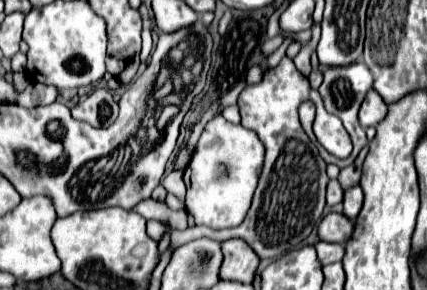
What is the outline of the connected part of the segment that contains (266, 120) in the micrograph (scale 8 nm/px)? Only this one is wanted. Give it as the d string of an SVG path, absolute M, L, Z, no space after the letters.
M283 57L275 69L267 71L261 83L249 85L241 91L239 95L239 107L243 115L241 123L245 129L255 131L265 147L263 168L253 195L251 209L245 221L233 229L213 231L209 227L197 227L197 225L185 231L173 229L169 241L171 251L185 245L189 239L209 237L215 241L227 241L239 237L259 255L259 259L265 257L275 259L299 247L309 237L317 221L321 221L325 207L325 187L329 183L329 177L325 173L327 163L311 145L309 137L305 135L299 123L297 109L305 99L321 103L319 93L309 87L307 77L297 71L297 67L289 57Z

